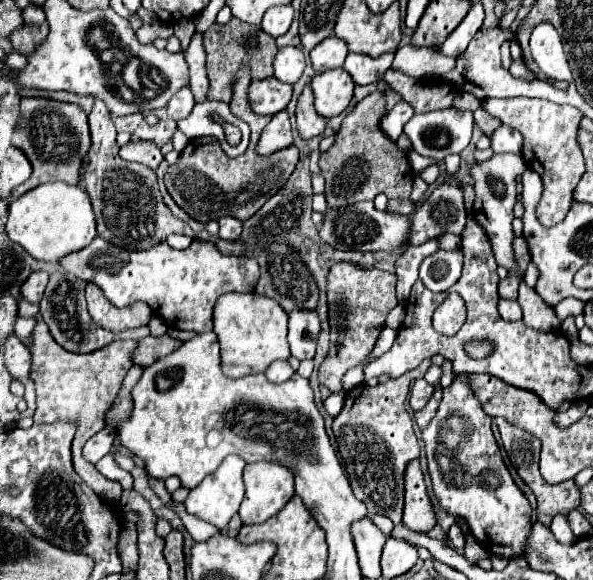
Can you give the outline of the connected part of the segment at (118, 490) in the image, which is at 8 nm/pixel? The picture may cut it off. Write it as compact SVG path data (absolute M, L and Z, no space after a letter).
M38 322L32 330L32 344L28 346L32 354L32 366L30 366L30 378L36 384L36 396L38 396L38 408L34 414L34 424L50 424L58 420L74 420L78 422L76 442L72 442L72 461L76 474L106 502L106 504L118 504L122 496L122 486L114 480L104 478L94 464L84 460L82 446L88 438L92 438L96 432L104 428L104 416L108 408L112 406L122 380L126 372L132 366L132 350L136 348L136 340L118 340L108 344L106 348L100 348L92 354L72 354L66 352L52 340L48 326L44 322Z

